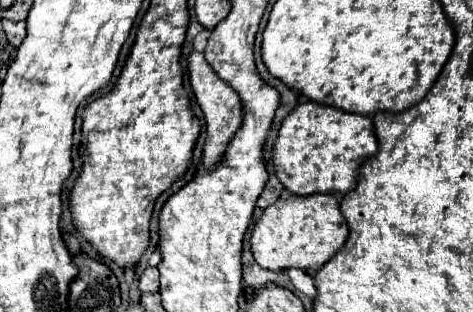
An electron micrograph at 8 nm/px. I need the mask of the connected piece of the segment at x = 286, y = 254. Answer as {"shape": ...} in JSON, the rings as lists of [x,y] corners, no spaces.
{"shape":[[[332,193],[288,195],[264,209],[260,221],[254,225],[250,247],[256,263],[264,269],[282,271],[288,267],[300,267],[316,271],[340,251],[346,237],[346,219],[340,213],[338,199]]]}

